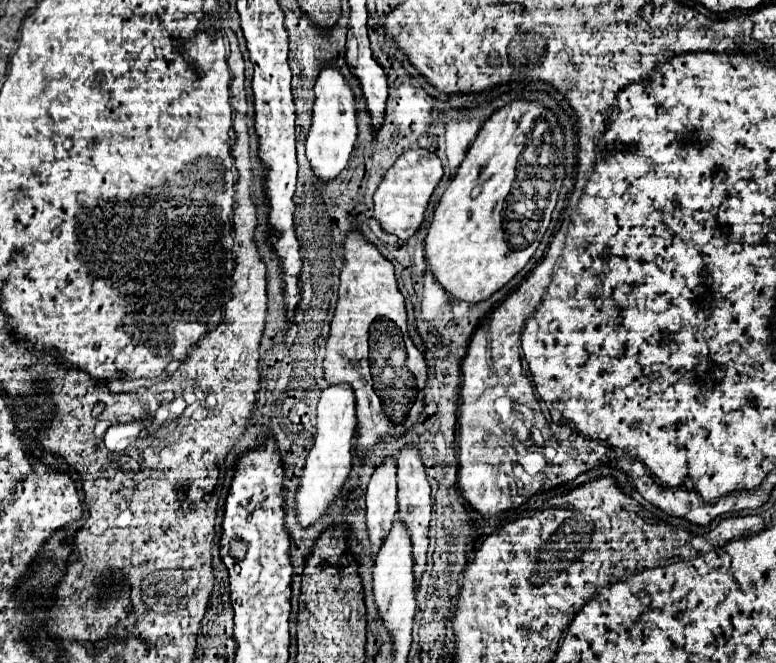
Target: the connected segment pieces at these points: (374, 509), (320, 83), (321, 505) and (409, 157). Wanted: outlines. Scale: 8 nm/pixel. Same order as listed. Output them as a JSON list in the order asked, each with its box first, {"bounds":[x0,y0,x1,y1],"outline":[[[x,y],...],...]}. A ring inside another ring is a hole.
[{"bounds":[367,456,397,554],"outline":[[[385,456],[381,464],[373,468],[367,486],[367,528],[373,546],[373,554],[379,550],[383,538],[391,530],[391,522],[397,514],[397,472],[395,460]]]},{"bounds":[307,66,357,180],"outline":[[[337,66],[321,68],[315,82],[315,106],[313,106],[313,124],[307,136],[307,158],[313,172],[321,180],[333,180],[345,166],[351,156],[353,144],[357,140],[357,110],[355,110],[355,92],[349,86],[347,78],[339,72]]]},{"bounds":[297,384,357,526],"outline":[[[333,384],[321,392],[319,404],[317,404],[317,436],[315,444],[309,450],[305,470],[299,482],[297,492],[297,512],[299,512],[299,524],[311,526],[335,500],[339,494],[349,470],[351,470],[351,458],[353,458],[353,436],[357,428],[357,414],[355,414],[355,394],[349,384]]]},{"bounds":[373,148,443,240],"outline":[[[413,148],[401,154],[397,162],[387,170],[383,182],[379,184],[373,196],[375,218],[381,224],[381,228],[389,234],[395,234],[401,240],[411,238],[423,222],[423,212],[441,176],[443,176],[443,166],[441,166],[441,160],[433,152],[423,150],[423,148]]]}]

